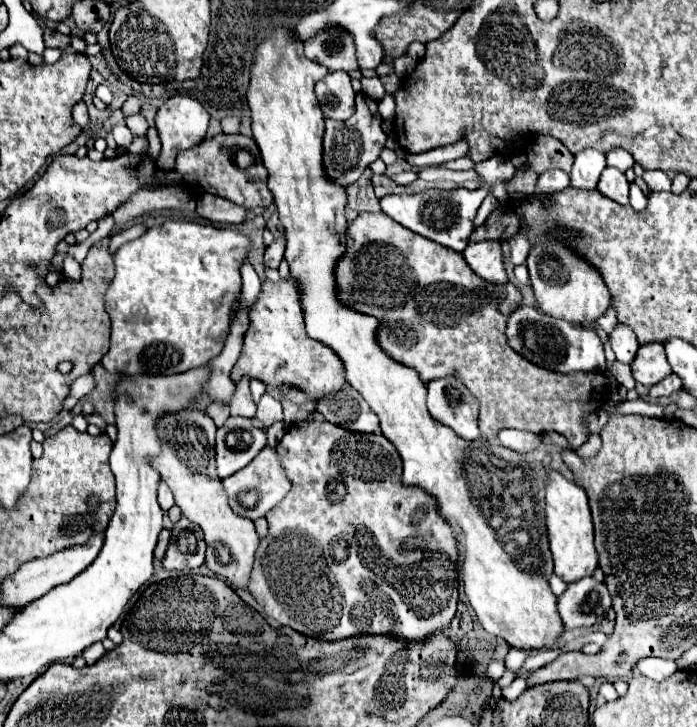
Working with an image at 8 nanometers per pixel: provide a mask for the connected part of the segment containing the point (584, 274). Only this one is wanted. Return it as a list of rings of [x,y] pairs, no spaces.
[[[540,241],[532,245],[526,267],[530,271],[538,309],[550,317],[572,321],[574,325],[592,325],[610,305],[610,293],[600,273],[596,273],[584,257],[576,257],[564,241]]]

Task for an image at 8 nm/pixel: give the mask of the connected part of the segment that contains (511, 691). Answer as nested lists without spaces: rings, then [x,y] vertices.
[[[528,673],[526,675],[522,675],[522,677],[518,677],[512,685],[508,685],[508,687],[504,687],[502,689],[502,695],[504,695],[504,699],[508,699],[508,701],[514,701],[514,699],[518,699],[522,693],[524,693],[524,683],[526,683],[526,677],[528,677]]]

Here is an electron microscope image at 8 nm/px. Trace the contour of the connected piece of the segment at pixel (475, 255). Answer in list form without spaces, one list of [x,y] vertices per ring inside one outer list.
[[[476,241],[464,249],[466,263],[474,273],[492,283],[508,283],[500,241]]]

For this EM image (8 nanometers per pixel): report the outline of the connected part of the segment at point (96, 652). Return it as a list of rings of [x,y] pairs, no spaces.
[[[96,643],[96,645],[90,645],[90,647],[82,653],[82,657],[86,659],[88,665],[92,665],[92,663],[96,663],[104,653],[106,653],[106,649],[102,647],[102,643]]]

